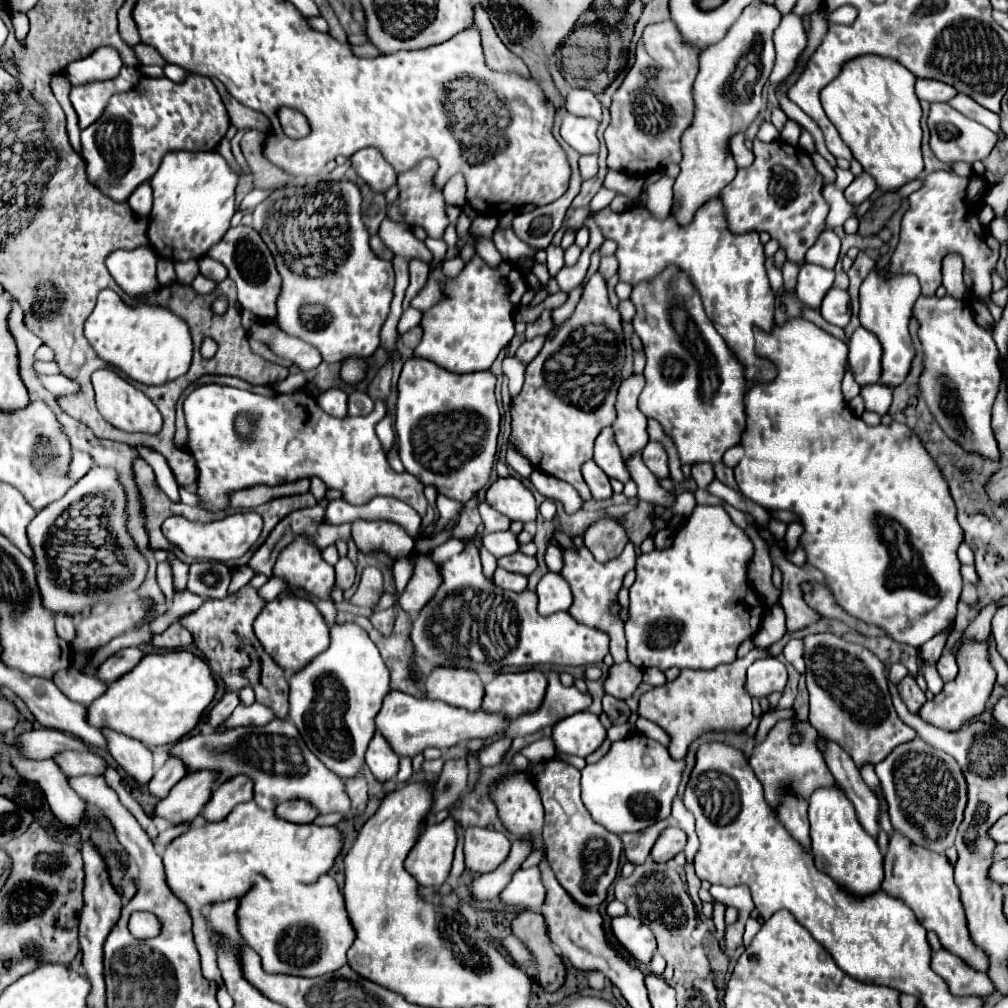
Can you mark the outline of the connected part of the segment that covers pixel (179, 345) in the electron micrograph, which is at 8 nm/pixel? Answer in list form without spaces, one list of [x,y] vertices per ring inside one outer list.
[[[108,288],[98,294],[96,308],[92,310],[88,320],[84,322],[84,336],[90,340],[90,346],[94,348],[94,352],[104,362],[112,364],[114,368],[122,370],[132,380],[142,382],[142,384],[164,384],[164,382],[170,382],[170,380],[186,374],[186,370],[190,366],[190,360],[192,360],[190,330],[188,330],[186,322],[180,316],[176,316],[166,306],[150,304],[146,300],[138,300],[134,306],[128,306],[114,290],[108,290]]]

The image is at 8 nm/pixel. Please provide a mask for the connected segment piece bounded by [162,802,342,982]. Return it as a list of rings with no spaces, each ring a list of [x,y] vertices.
[[[254,802],[238,804],[220,822],[202,824],[198,828],[196,824],[192,824],[184,834],[174,838],[162,854],[164,876],[174,896],[186,902],[188,906],[188,912],[194,922],[194,940],[202,956],[204,976],[214,982],[222,980],[216,954],[208,944],[208,922],[202,914],[204,906],[242,896],[250,888],[250,882],[256,874],[264,874],[270,880],[298,878],[304,882],[314,882],[318,876],[326,874],[332,868],[340,848],[342,840],[336,828],[320,828],[314,824],[290,824],[286,820],[276,818],[274,812],[260,810]]]

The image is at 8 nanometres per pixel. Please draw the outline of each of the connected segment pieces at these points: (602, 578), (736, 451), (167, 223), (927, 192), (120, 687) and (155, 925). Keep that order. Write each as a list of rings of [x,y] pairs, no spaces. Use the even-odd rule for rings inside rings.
[[[632,542],[626,545],[624,552],[618,558],[614,558],[606,564],[596,562],[594,556],[586,548],[580,548],[578,552],[564,550],[564,568],[560,574],[570,584],[572,596],[574,596],[574,602],[568,612],[574,620],[578,620],[582,624],[604,624],[604,630],[610,634],[609,652],[614,658],[614,664],[622,664],[624,660],[627,660],[626,639],[624,630],[622,630],[622,622],[618,622],[616,618],[612,618],[608,614],[608,606],[616,600],[618,590],[622,588],[622,578],[628,570],[634,568],[634,562],[636,562],[636,552],[634,552]]]
[[[736,444],[736,446],[732,446],[732,448],[728,448],[728,450],[724,452],[724,458],[722,458],[722,460],[724,460],[726,466],[732,468],[732,466],[736,466],[736,462],[738,462],[740,458],[742,458],[742,446]]]
[[[168,152],[152,176],[154,208],[150,212],[148,238],[152,250],[166,260],[200,260],[222,240],[236,212],[234,188],[238,174],[216,152]]]
[[[936,170],[924,178],[920,190],[910,194],[908,210],[902,216],[900,242],[892,254],[888,268],[896,274],[916,274],[922,284],[922,294],[932,296],[942,284],[942,260],[948,254],[964,256],[964,284],[976,296],[992,294],[992,270],[1000,256],[1000,242],[970,220],[964,194],[970,188],[972,178],[960,178],[952,170]]]
[[[186,650],[150,652],[130,674],[114,680],[90,706],[86,720],[98,730],[110,728],[148,746],[174,744],[184,738],[208,708],[216,692],[210,666]]]
[[[134,912],[130,916],[130,932],[136,938],[154,938],[154,934],[158,934],[160,930],[160,922],[154,914],[150,912]]]

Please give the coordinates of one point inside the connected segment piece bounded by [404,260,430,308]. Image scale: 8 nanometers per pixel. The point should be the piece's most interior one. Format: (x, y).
(419, 271)

